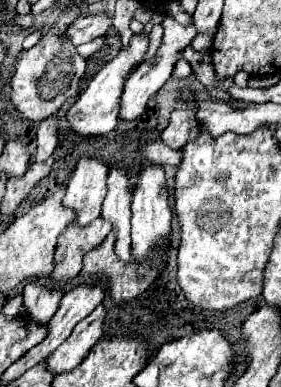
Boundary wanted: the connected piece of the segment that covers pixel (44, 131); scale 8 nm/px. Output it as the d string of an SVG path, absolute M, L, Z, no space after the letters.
M47 118L47 120L37 124L35 142L37 142L35 162L45 162L57 146L57 122L55 122L55 118Z

